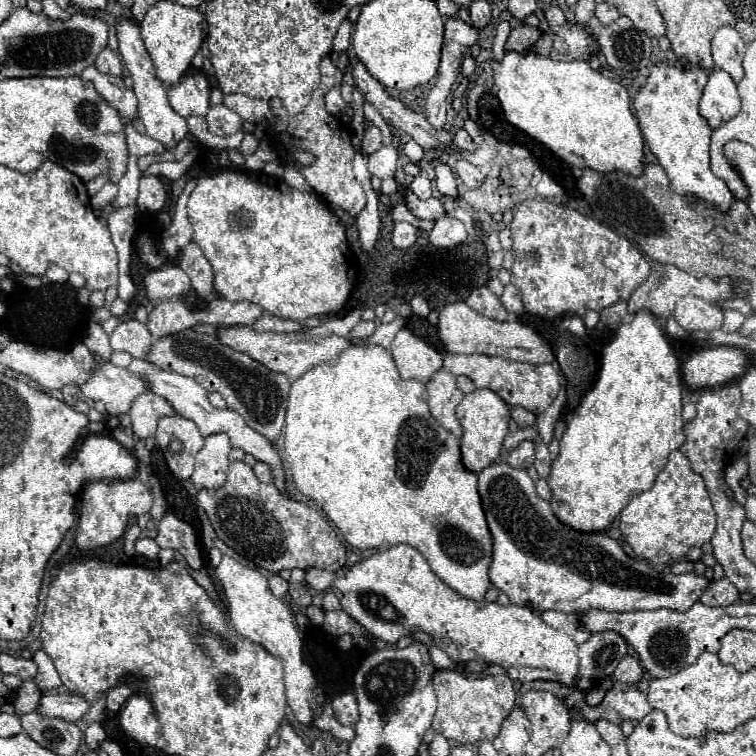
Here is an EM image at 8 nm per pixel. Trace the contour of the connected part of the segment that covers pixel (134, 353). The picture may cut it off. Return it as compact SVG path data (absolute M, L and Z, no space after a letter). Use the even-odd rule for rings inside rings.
M137 319L121 321L111 335L111 347L115 351L129 353L135 359L147 359L149 345L153 345L153 337L149 329Z

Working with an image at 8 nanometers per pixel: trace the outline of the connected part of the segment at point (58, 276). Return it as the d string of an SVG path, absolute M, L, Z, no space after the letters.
M49 265L49 269L45 271L45 279L51 283L65 283L67 281L67 271L61 269L59 265Z

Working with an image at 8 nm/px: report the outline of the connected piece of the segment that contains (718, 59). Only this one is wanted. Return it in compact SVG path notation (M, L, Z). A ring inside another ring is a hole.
M719 27L717 33L713 35L711 41L711 51L713 51L713 61L719 69L727 71L735 83L741 81L743 77L743 53L745 53L745 43L737 29L733 27Z

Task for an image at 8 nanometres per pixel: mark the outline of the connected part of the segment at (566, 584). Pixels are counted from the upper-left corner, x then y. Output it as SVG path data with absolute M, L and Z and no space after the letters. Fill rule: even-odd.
M493 463L479 475L479 495L493 537L489 565L491 583L509 595L513 605L529 605L537 611L557 609L565 613L605 609L673 609L687 611L709 585L694 572L673 575L627 555L621 545L605 533L579 533L565 527L543 501L525 469ZM639 563L639 567L637 567Z

